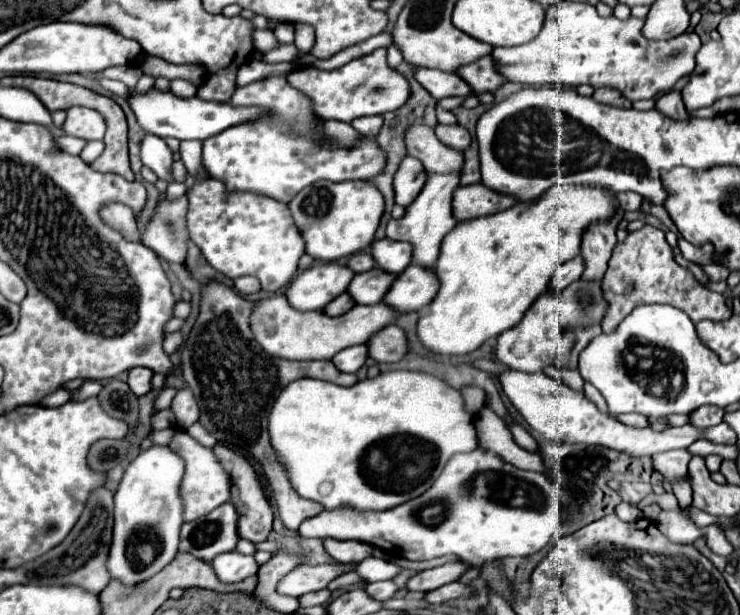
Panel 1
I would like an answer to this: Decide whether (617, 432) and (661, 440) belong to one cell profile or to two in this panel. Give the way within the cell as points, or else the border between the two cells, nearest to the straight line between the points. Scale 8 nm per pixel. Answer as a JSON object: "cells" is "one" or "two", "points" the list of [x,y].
{"cells":"one","points":[[639,439]]}

